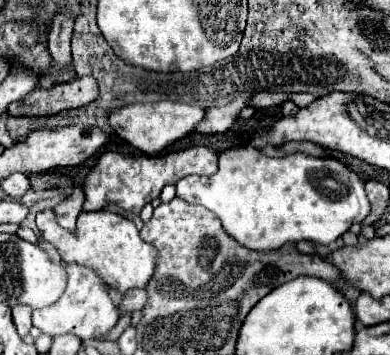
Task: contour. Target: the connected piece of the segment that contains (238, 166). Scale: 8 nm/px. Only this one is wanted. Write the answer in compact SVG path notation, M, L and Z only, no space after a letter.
M252 146L230 148L218 158L218 172L212 176L184 176L176 182L176 196L206 206L222 220L224 230L240 244L252 250L276 250L286 242L312 240L318 244L330 244L356 222L362 222L370 212L370 202L364 192L364 182L356 172L346 168L334 158L312 158L306 154L290 154L284 158L270 158L260 154Z

